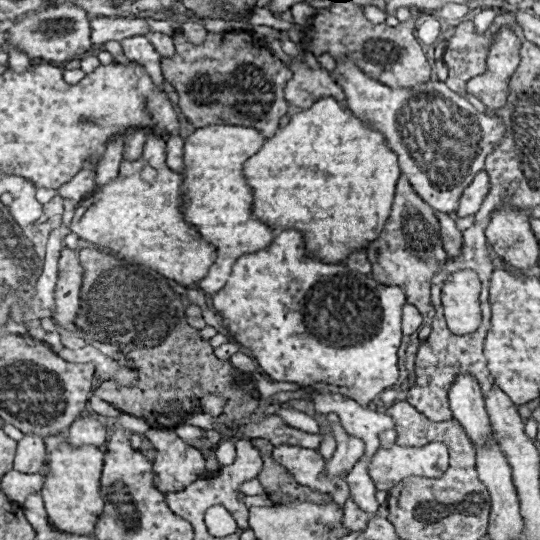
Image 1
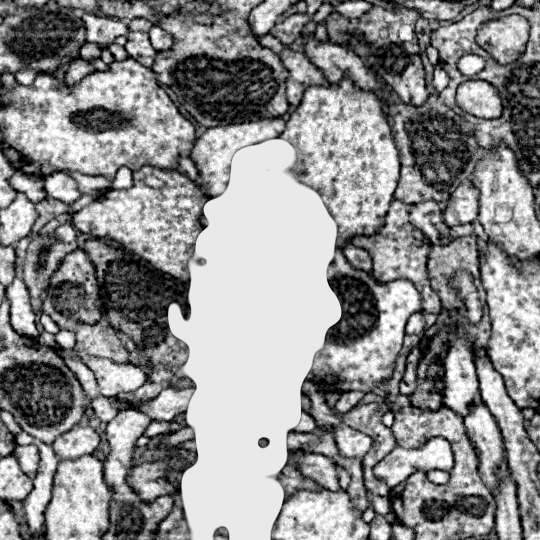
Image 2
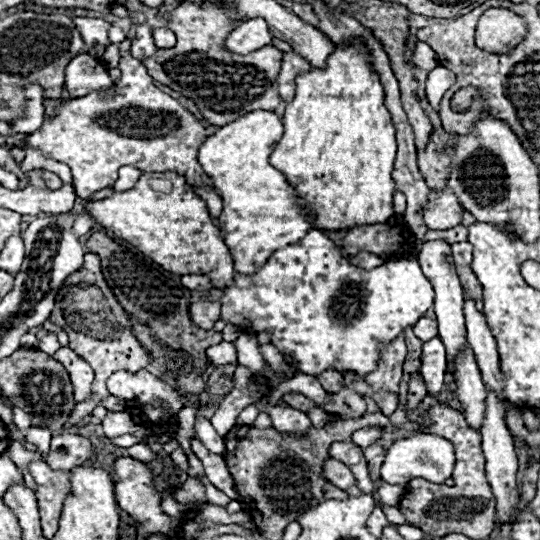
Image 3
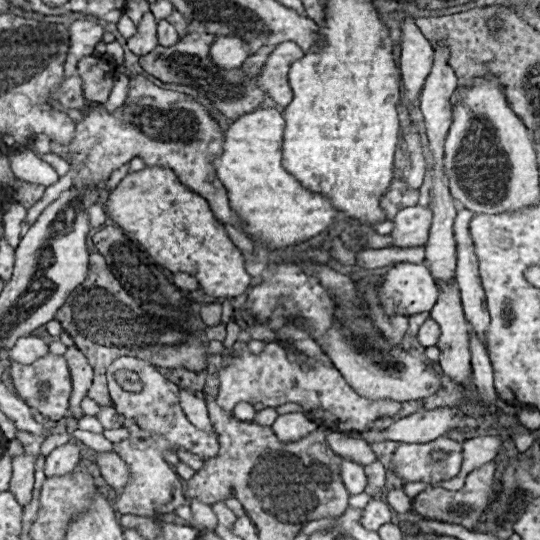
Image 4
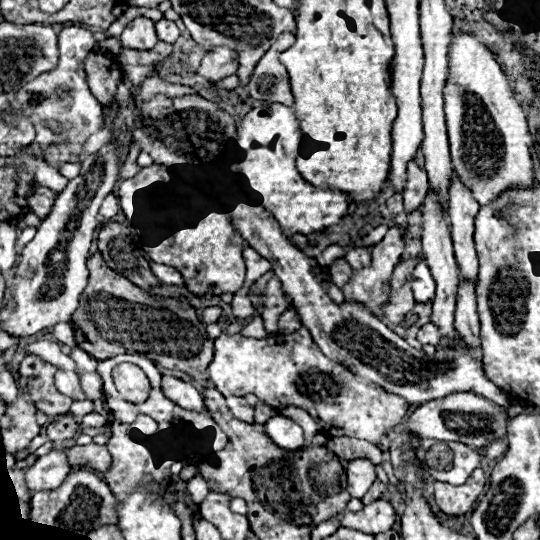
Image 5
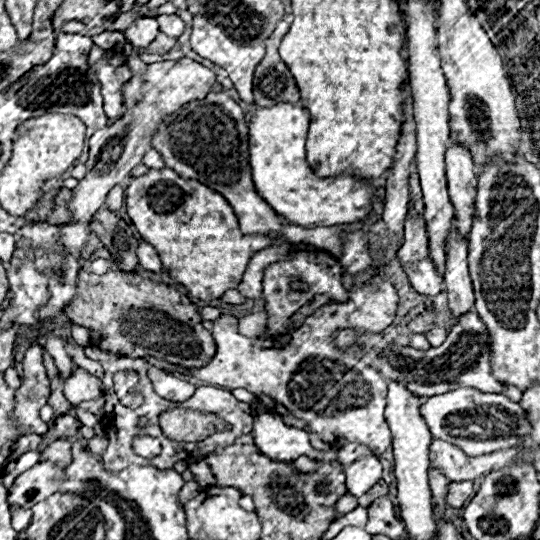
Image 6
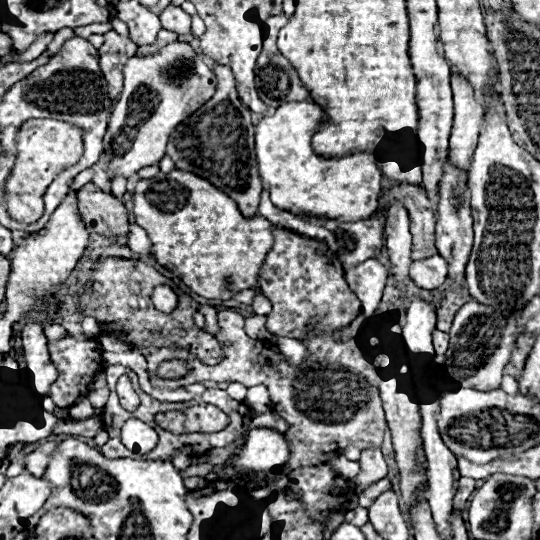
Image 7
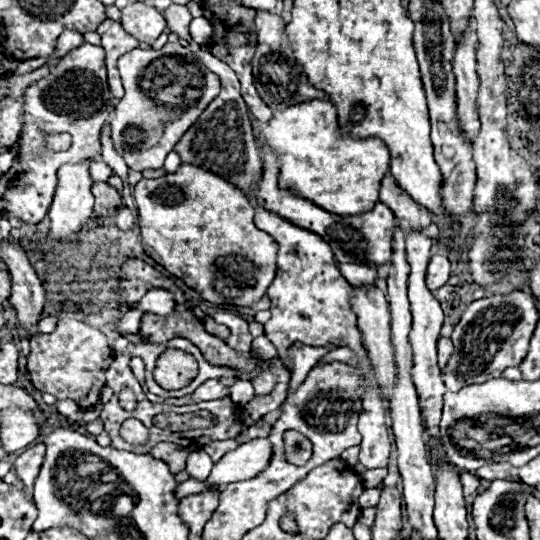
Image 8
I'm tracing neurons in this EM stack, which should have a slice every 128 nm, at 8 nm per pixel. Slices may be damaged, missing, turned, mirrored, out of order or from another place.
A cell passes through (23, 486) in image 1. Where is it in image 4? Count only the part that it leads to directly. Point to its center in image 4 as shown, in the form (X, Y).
(1, 476)

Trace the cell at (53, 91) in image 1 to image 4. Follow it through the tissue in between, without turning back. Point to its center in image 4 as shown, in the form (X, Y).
(172, 131)

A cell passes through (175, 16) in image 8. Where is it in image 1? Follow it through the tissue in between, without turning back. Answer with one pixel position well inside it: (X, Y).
(163, 43)

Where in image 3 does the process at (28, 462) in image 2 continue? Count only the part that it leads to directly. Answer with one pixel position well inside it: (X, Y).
(54, 486)

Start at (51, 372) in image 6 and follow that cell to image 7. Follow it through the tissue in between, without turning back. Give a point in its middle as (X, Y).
(78, 361)

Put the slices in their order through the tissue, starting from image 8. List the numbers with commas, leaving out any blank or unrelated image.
8, 7, 6, 5, 4, 3, 2, 1

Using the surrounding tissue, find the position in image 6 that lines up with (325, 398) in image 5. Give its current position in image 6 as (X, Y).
(325, 398)

